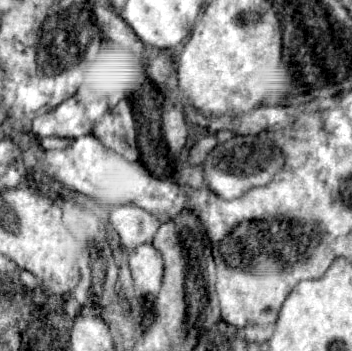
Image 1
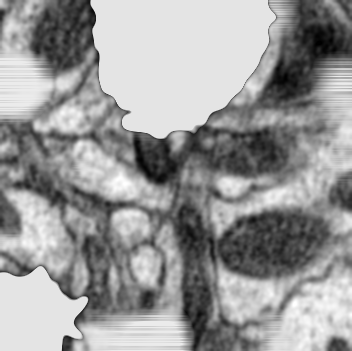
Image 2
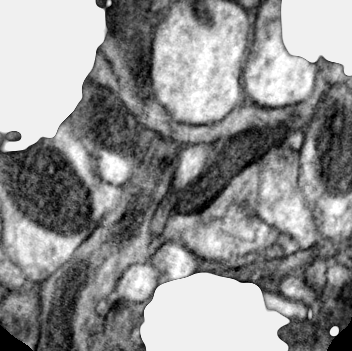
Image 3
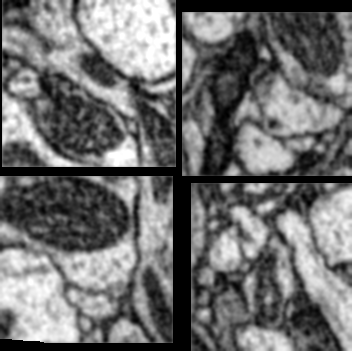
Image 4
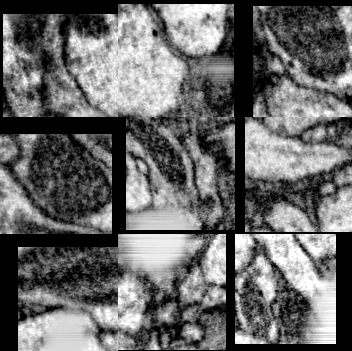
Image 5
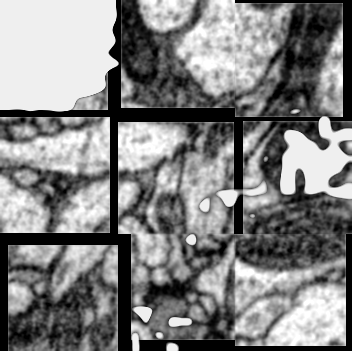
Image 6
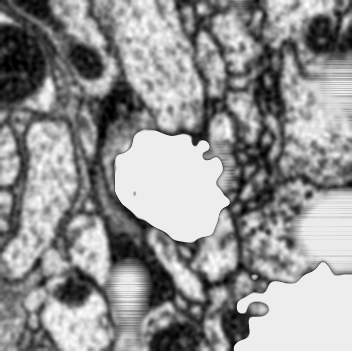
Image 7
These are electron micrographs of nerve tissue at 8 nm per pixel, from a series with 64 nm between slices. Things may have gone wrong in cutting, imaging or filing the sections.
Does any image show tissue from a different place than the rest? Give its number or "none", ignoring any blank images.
7

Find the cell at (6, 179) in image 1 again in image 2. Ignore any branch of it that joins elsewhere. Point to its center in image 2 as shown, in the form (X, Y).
(11, 173)

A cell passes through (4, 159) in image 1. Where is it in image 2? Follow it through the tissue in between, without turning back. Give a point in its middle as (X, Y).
(8, 149)

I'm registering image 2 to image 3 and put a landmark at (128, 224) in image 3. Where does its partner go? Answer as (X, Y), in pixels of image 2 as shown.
(189, 221)

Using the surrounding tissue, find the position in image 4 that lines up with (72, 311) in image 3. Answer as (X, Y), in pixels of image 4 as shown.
(167, 302)

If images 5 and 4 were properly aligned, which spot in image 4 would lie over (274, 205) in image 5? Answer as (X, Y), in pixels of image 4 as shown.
(269, 198)

